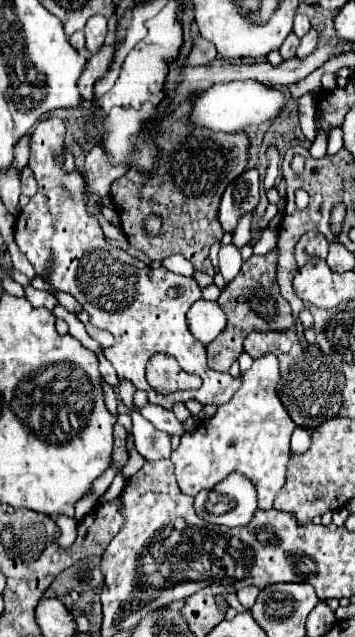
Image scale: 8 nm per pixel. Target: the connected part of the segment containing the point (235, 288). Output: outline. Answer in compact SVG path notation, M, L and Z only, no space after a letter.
M276 250L268 252L266 256L252 256L242 264L240 274L232 282L228 282L228 286L222 290L218 304L228 316L226 330L222 330L222 334L210 346L206 346L208 364L214 366L214 370L228 372L234 360L244 351L244 338L252 330L288 330L294 326L290 304L280 296L274 272L276 272Z

